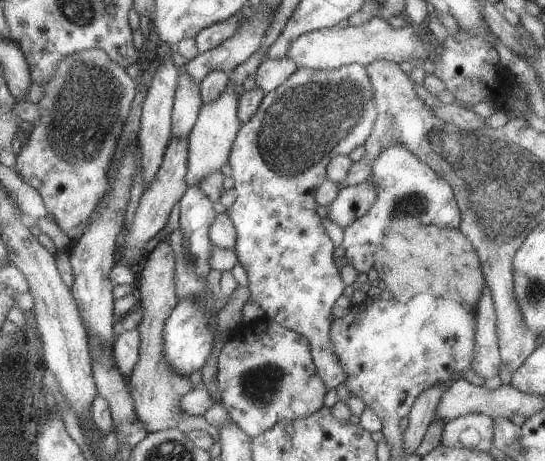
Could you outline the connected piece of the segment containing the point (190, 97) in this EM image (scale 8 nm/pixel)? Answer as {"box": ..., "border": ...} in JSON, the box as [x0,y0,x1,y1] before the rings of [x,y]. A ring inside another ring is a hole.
{"box":[172,67,203,139],"border":[[[183,67],[179,70],[179,81],[175,93],[172,110],[172,135],[177,139],[189,137],[196,125],[203,101],[200,95],[200,85],[189,79]]]}

